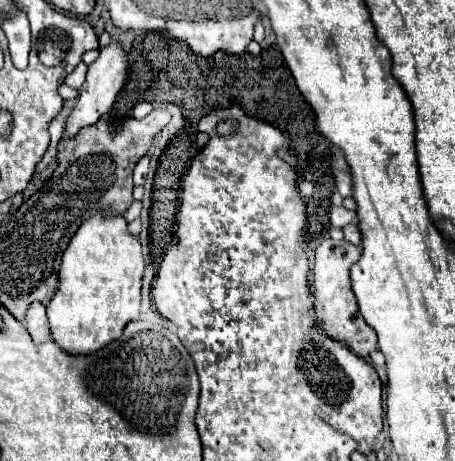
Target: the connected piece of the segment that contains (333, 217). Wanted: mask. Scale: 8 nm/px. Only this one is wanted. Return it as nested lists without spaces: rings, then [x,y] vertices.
[[[332,207],[330,209],[330,223],[332,223],[332,227],[342,229],[344,225],[356,223],[356,221],[358,221],[356,211],[348,211],[346,207]]]

